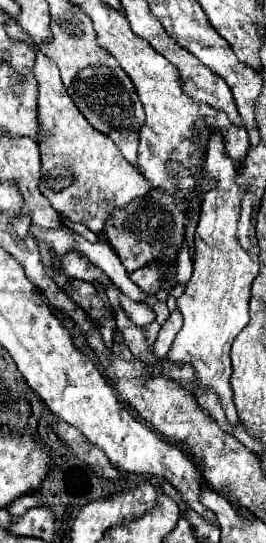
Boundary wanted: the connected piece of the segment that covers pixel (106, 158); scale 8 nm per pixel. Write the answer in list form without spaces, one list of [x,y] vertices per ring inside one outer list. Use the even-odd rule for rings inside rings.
[[[37,53],[33,75],[39,81],[37,113],[41,125],[39,147],[43,163],[41,191],[59,213],[65,213],[75,223],[87,225],[87,229],[99,235],[103,233],[107,217],[111,217],[119,205],[127,205],[127,201],[143,197],[143,193],[151,189],[151,183],[123,159],[121,151],[107,135],[87,123],[71,101],[65,85],[61,85],[57,65],[43,53]]]

